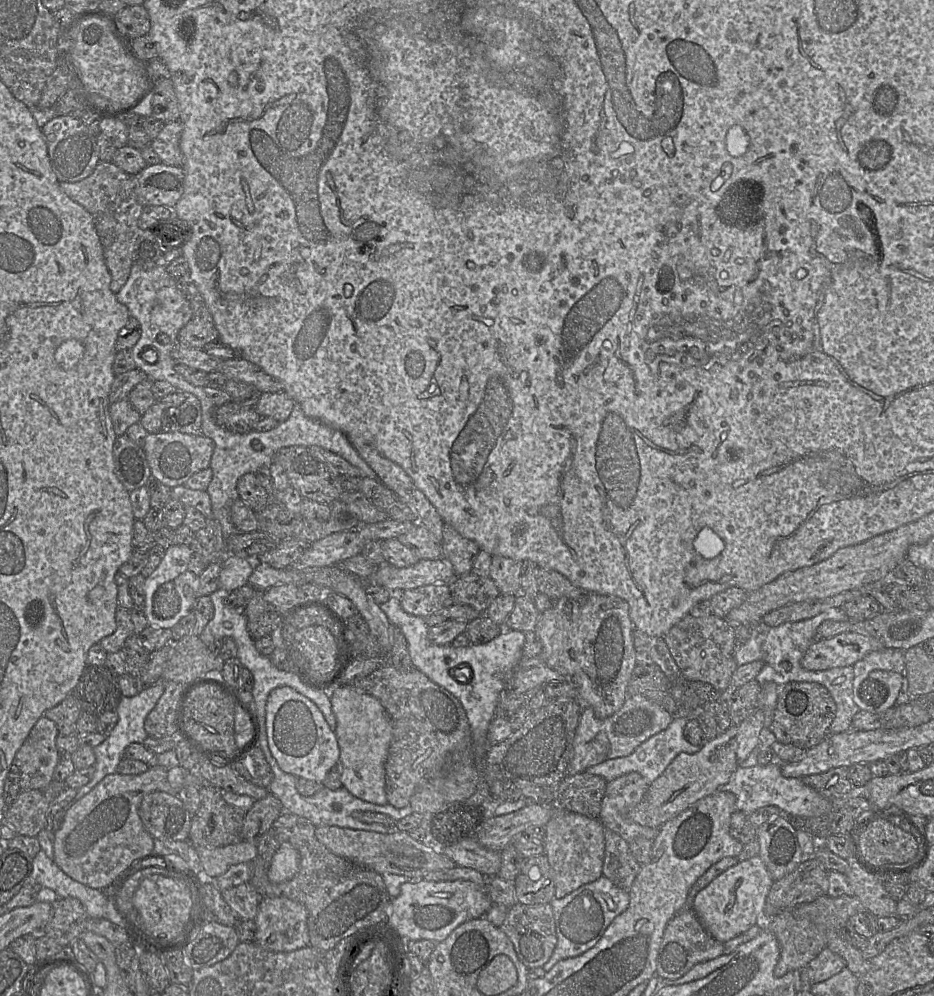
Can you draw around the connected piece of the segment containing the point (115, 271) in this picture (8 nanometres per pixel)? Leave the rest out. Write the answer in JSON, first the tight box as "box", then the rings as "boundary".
{"box":[59,162,144,294],"boundary":[[[99,162],[87,178],[74,183],[59,182],[59,185],[63,193],[91,214],[111,275],[110,289],[117,294],[128,280],[135,244],[141,234],[139,218],[144,207],[136,195],[135,175],[127,174],[112,162]]]}

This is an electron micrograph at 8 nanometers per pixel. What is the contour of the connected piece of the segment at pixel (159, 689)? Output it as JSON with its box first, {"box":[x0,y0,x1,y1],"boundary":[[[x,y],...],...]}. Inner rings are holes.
{"box":[64,681,164,812],"boundary":[[[163,681],[145,686],[144,689],[133,697],[122,697],[118,707],[118,721],[106,739],[98,746],[94,747],[96,761],[94,763],[95,772],[89,783],[77,790],[74,799],[64,807],[64,812],[67,812],[77,801],[87,795],[92,789],[107,775],[117,773],[117,766],[123,759],[125,748],[131,743],[142,743],[148,737],[144,728],[144,722],[149,712],[155,707],[159,698],[164,692]]]}

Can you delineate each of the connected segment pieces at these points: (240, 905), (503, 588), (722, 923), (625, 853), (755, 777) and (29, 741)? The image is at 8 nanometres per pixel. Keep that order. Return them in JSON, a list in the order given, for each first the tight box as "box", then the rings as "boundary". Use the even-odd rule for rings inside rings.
[{"box":[222,882,262,920],"boundary":[[[250,882],[224,890],[222,897],[241,920],[254,920],[262,900]]]},{"box":[490,556,523,595],"boundary":[[[492,556],[490,577],[500,594],[517,595],[520,593],[520,576],[523,562],[504,556]]]},{"box":[693,856,773,943],"boundary":[[[754,856],[730,867],[700,890],[694,898],[693,910],[704,928],[716,940],[725,943],[765,920],[763,911],[773,883],[761,858]]]},{"box":[602,828,641,892],"boundary":[[[607,828],[604,829],[604,844],[602,875],[617,887],[629,892],[641,864],[631,854],[628,843]]]},{"box":[718,763,834,818],"boundary":[[[781,763],[751,767],[739,766],[730,780],[718,790],[731,792],[736,796],[736,810],[749,815],[758,808],[773,805],[782,810],[783,815],[794,818],[812,818],[834,811],[833,803],[814,788],[805,785],[801,778],[787,778],[781,773]]]},{"box":[12,715,60,791],"boundary":[[[44,715],[29,731],[12,762],[20,769],[20,790],[43,791],[53,780],[60,761],[56,747],[58,735],[55,722]]]}]

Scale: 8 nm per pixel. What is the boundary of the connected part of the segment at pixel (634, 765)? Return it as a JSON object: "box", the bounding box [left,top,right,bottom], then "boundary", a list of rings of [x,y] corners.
{"box":[585,715,702,783],"boundary":[[[677,715],[673,717],[666,729],[648,738],[628,756],[605,760],[597,765],[588,767],[585,771],[589,774],[600,776],[606,782],[612,781],[630,772],[637,772],[649,783],[652,783],[664,772],[666,767],[679,753],[685,752],[693,754],[701,749],[702,745],[692,745],[684,738],[683,730],[691,717],[690,715]]]}

